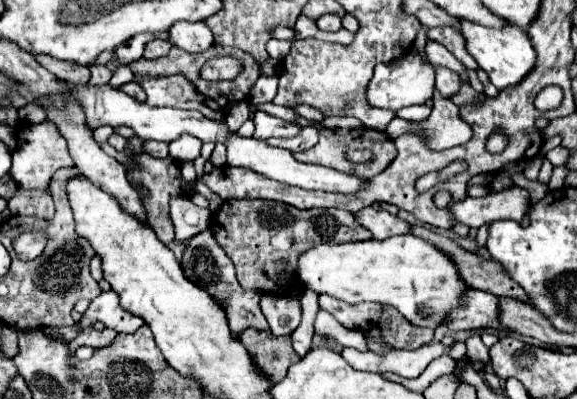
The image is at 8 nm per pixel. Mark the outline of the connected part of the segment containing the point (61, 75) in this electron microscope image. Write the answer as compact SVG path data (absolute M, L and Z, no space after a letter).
M35 54L35 60L47 68L51 74L55 74L59 80L75 86L75 84L87 84L91 78L91 72L87 66L77 62L59 62L57 58L51 58L47 54Z

